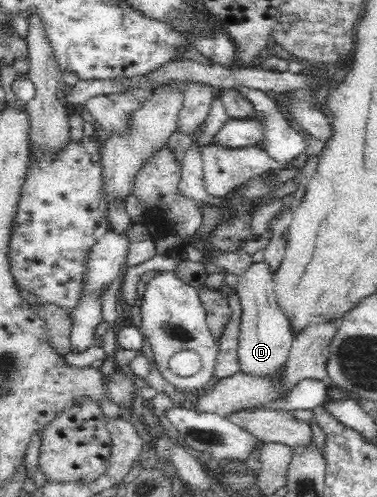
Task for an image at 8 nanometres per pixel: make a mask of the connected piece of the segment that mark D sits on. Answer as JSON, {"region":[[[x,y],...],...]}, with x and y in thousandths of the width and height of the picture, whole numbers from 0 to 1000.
{"region":[[[700,525],[653,537],[631,555],[634,606],[642,618],[639,652],[629,682],[629,708],[637,742],[663,755],[708,755],[727,759],[737,742],[759,730],[777,688],[769,672],[769,648],[727,602],[727,573],[716,535]]]}

